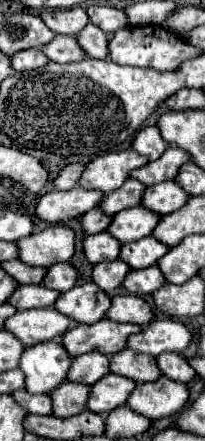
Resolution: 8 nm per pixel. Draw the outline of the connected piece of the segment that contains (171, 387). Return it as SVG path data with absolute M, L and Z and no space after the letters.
M159 377L159 381L139 383L135 393L127 397L127 407L135 413L143 413L143 417L159 419L175 415L187 403L187 397L189 393L183 383Z

